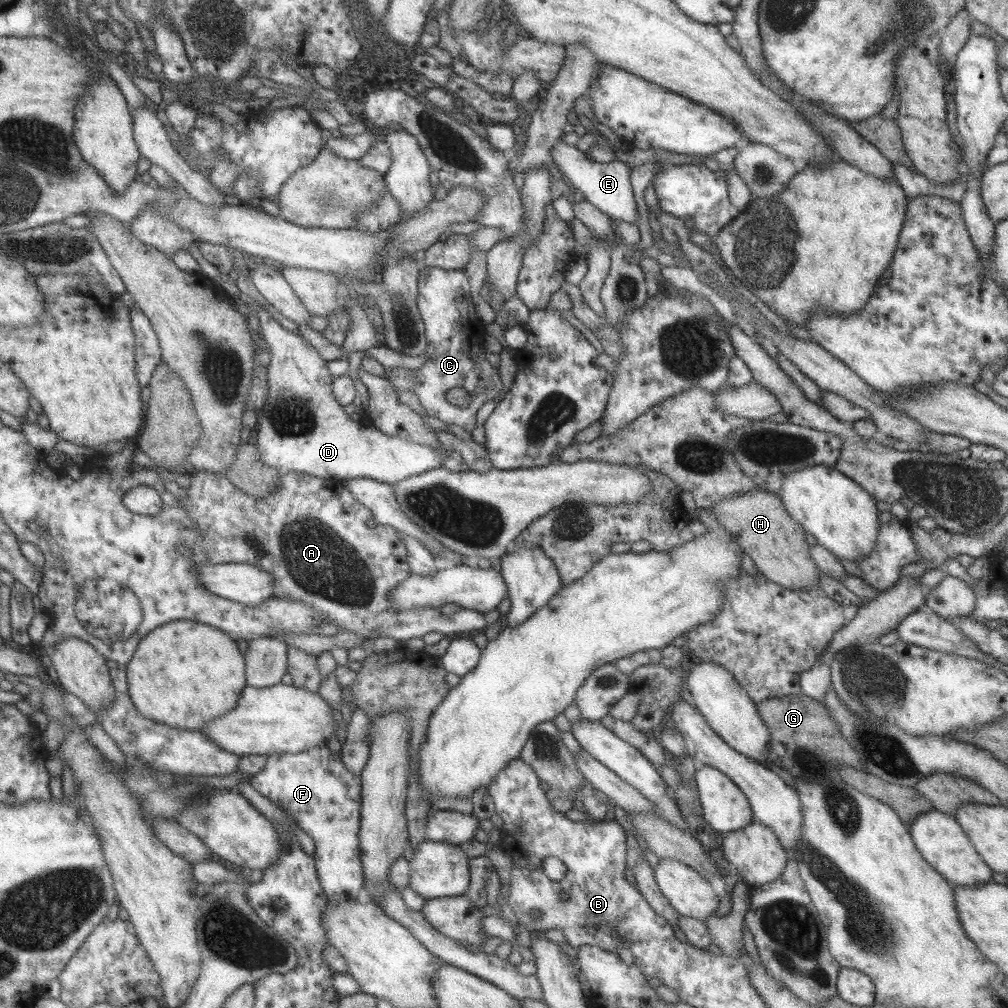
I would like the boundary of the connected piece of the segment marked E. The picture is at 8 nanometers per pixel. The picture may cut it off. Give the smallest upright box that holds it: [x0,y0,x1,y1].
[552,140,637,226]

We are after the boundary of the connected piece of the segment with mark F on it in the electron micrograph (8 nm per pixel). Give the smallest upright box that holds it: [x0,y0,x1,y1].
[248,744,364,902]

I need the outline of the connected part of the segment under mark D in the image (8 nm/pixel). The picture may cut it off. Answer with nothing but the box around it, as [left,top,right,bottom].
[252,302,448,486]

